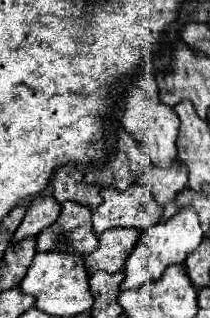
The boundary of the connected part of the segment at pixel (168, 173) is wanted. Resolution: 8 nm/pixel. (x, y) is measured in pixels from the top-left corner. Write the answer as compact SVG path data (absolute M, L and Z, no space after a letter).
M181 162L173 164L169 170L161 170L157 166L147 166L139 180L139 184L147 186L157 204L165 206L177 198L187 188L187 172Z

